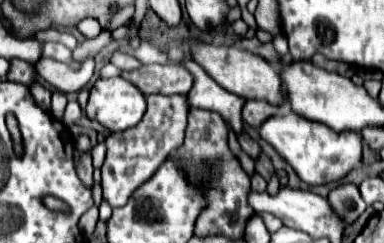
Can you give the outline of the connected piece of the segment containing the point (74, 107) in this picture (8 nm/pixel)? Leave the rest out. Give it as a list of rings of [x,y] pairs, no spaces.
[[[70,99],[70,101],[68,101],[68,107],[66,107],[66,113],[64,113],[64,125],[74,123],[80,115],[82,115],[82,113],[80,113],[78,101],[76,101],[76,99]]]

